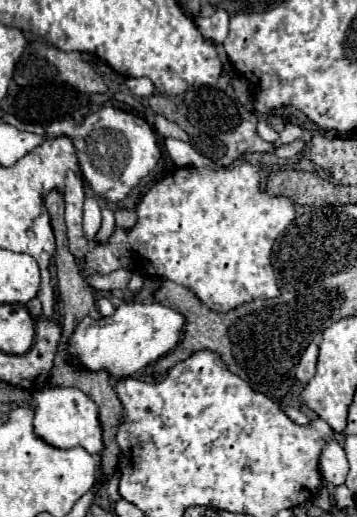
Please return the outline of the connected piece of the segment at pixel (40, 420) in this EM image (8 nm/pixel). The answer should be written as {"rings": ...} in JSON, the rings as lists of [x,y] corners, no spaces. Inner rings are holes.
{"rings":[[[46,388],[34,394],[36,414],[34,432],[56,448],[82,446],[88,454],[96,456],[102,452],[102,424],[98,420],[98,406],[78,388]]]}

